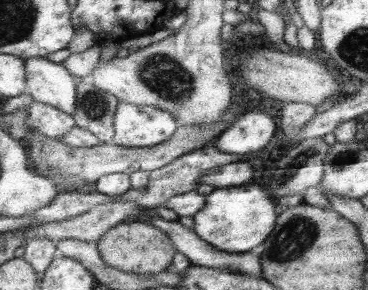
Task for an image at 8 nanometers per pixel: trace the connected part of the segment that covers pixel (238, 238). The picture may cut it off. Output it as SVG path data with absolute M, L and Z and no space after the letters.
M259 184L215 189L206 196L205 206L193 217L194 231L215 248L246 253L260 249L277 224L277 203Z

